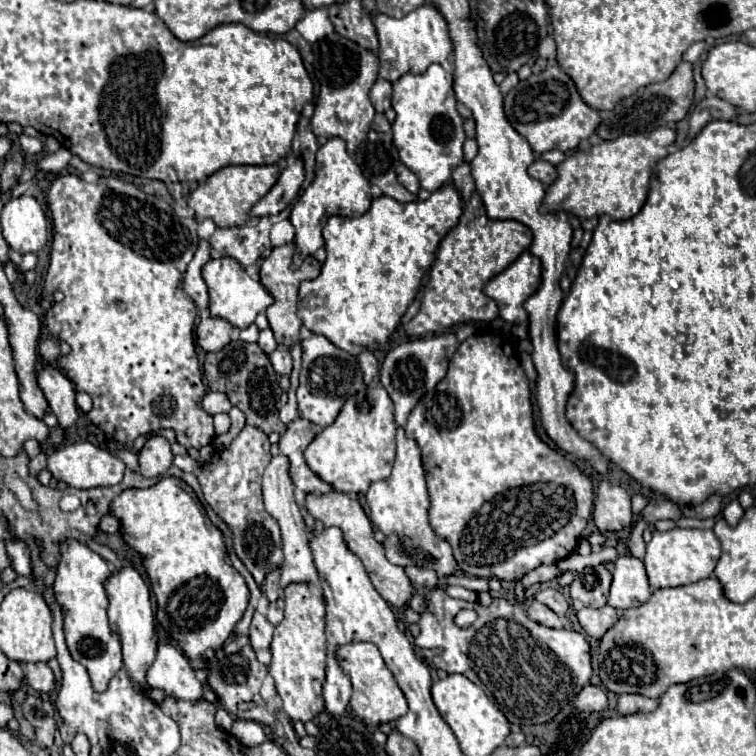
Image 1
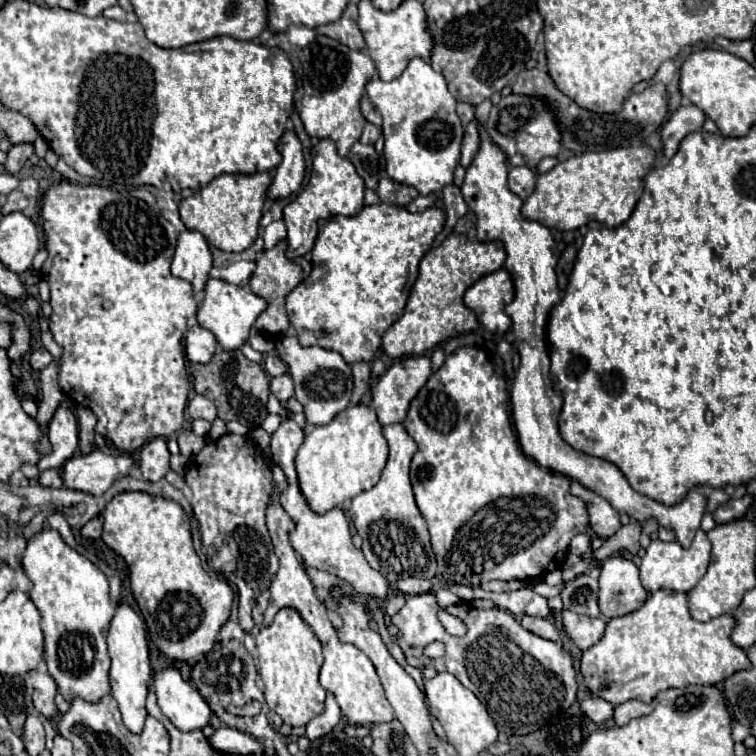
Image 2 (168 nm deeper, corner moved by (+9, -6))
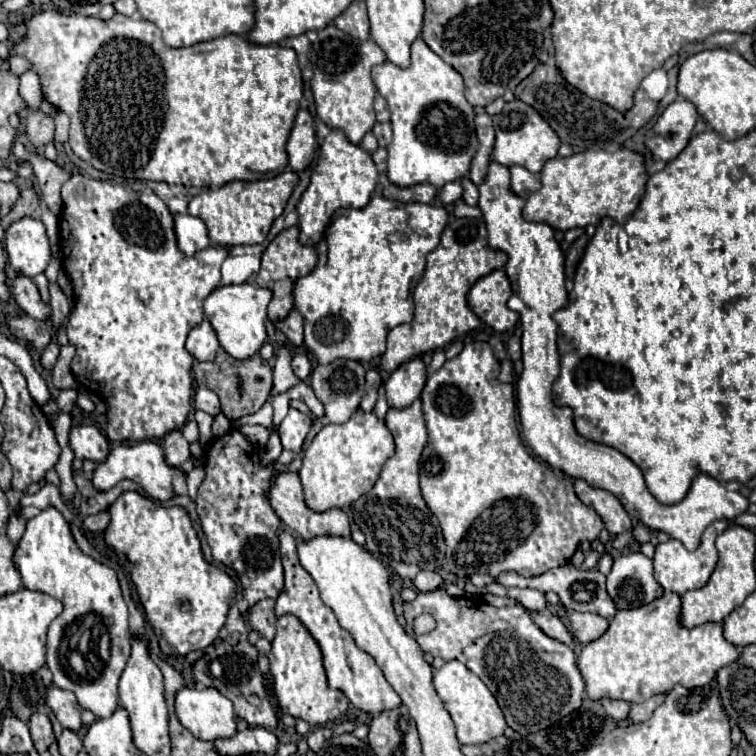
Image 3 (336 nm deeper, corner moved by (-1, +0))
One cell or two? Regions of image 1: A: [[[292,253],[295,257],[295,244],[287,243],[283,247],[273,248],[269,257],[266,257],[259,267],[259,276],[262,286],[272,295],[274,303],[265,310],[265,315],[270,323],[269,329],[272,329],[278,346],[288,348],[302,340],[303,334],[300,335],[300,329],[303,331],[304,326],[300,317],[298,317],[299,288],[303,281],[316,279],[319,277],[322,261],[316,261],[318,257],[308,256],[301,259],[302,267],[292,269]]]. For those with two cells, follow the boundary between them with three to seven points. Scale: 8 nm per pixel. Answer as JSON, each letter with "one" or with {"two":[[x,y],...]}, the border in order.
{"A":"one"}

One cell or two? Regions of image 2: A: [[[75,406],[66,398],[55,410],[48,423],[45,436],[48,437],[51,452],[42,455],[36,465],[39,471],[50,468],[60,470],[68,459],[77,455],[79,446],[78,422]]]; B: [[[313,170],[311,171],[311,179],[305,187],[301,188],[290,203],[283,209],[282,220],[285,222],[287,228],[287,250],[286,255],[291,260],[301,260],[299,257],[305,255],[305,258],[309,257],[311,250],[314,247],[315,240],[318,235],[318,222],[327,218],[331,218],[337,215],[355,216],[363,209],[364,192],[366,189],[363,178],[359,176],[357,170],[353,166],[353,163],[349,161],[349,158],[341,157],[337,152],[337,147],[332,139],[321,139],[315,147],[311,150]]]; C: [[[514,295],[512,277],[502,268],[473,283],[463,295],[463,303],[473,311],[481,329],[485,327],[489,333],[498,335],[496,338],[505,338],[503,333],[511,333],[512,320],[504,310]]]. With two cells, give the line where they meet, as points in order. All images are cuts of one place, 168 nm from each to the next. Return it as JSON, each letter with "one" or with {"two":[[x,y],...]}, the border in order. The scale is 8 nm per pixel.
{"A":"one","B":"one","C":"one"}

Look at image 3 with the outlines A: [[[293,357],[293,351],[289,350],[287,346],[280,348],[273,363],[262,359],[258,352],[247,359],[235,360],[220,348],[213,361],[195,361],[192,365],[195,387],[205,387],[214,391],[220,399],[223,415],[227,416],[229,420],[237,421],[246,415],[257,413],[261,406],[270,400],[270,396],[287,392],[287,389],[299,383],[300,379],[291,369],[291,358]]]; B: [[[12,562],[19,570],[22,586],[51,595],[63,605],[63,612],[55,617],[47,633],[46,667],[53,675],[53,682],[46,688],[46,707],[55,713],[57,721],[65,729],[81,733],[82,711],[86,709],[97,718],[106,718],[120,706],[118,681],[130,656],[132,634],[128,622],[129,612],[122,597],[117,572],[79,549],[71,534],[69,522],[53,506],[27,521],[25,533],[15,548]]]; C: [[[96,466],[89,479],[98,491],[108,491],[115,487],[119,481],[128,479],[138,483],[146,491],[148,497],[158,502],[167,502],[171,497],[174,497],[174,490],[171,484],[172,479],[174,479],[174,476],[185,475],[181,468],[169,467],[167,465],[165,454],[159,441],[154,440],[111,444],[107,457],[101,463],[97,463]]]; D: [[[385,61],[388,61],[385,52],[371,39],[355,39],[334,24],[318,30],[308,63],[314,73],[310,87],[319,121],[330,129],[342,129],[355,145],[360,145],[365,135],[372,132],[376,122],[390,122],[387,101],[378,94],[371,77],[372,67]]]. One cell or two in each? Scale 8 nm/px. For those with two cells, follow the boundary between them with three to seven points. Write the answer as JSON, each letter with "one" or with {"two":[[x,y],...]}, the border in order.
{"A":{"two":[[273,363],[270,390],[272,395]]},"B":{"two":[[52,684],[69,690],[83,710]]},"C":"one","D":{"two":[[377,93],[373,97],[373,110],[376,121]]}}

